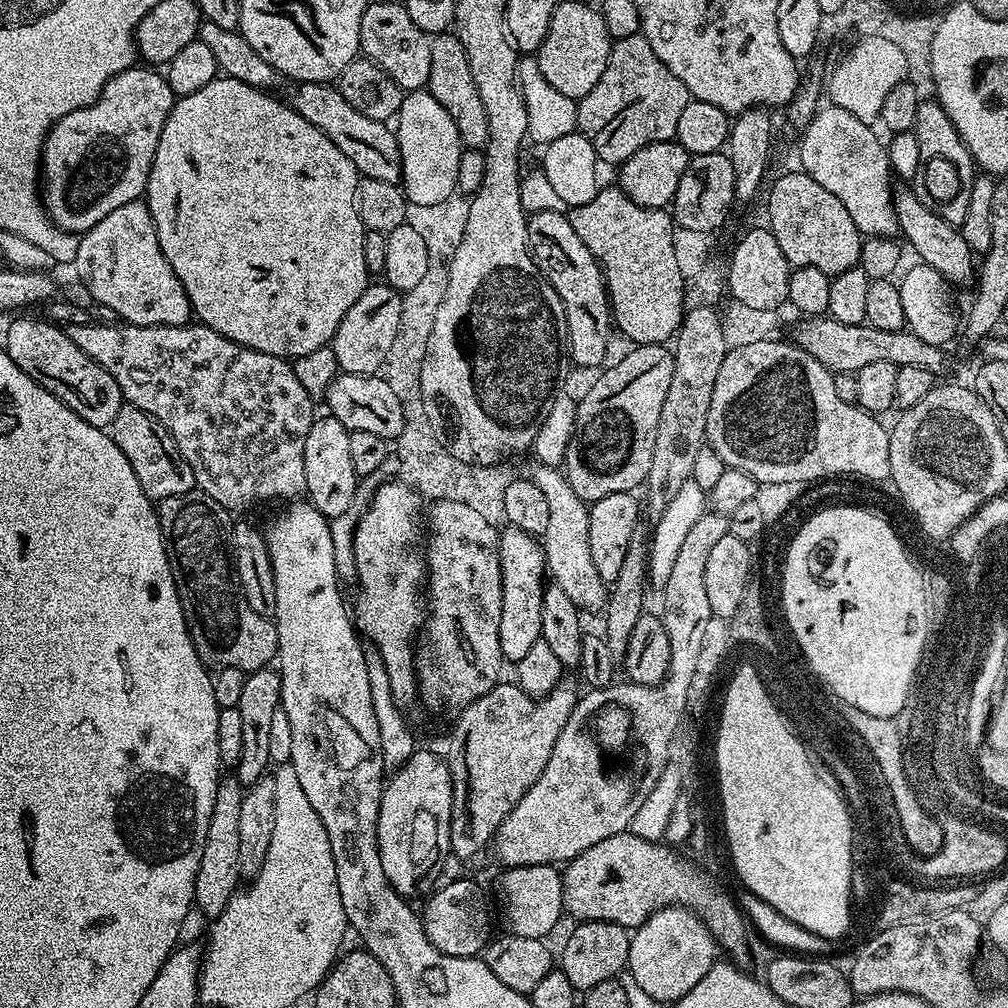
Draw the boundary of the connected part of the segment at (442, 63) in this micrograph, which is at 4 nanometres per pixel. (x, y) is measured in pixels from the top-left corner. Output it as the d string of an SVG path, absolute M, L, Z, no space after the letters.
M451 31L433 35L430 39L430 78L426 91L438 100L439 105L450 114L458 128L464 148L483 149L488 143L488 119L486 106L478 98L478 86L474 86L474 74L470 74L470 62L462 42Z

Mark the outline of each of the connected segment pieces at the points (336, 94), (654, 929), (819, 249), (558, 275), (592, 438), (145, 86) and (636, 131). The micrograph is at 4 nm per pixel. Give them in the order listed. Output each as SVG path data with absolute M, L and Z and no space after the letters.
M303 82L295 85L296 93L290 97L292 109L306 122L318 126L350 162L354 162L357 173L363 178L378 178L378 182L390 182L391 184L401 183L399 143L396 140L396 133L383 120L366 118L366 114L358 114L346 98L342 98L339 87L331 83L306 84Z
M663 908L654 913L641 928L631 933L628 941L628 966L627 975L632 975L632 980L652 1000L661 1000L668 1006L675 1005L678 998L690 994L706 974L718 963L718 942L712 937L703 920L693 914L688 908Z
M801 170L778 178L767 191L766 227L774 234L792 268L814 266L814 270L834 277L859 265L862 237L858 226L854 226L854 218L850 218L846 206L826 186L814 182L812 176Z
M542 210L529 215L527 221L528 250L532 253L532 260L564 303L571 363L575 367L599 369L608 352L608 327L614 324L600 264L596 256L590 254L586 242L578 238L564 212Z
M662 344L629 349L613 368L605 367L599 373L594 386L586 389L576 406L575 435L565 452L562 471L574 494L585 502L606 498L606 494L632 492L650 474L654 434L670 378L674 378L673 349Z
M133 66L122 70L117 76L110 77L106 82L106 86L100 92L99 98L91 106L79 108L70 114L66 114L49 130L48 136L44 140L44 151L42 153L42 199L44 208L53 224L57 224L63 232L83 234L89 232L98 222L102 222L102 218L106 218L106 214L110 214L110 210L118 210L118 206L126 206L126 202L134 202L147 193L154 154L158 150L158 138L162 138L162 130L166 126L166 118L170 118L170 110L176 105L177 99L177 96L170 90L168 77L163 71L157 70L152 66Z
M642 34L622 38L613 43L606 70L602 70L602 78L598 78L594 90L590 90L590 94L577 103L576 132L589 140L601 165L619 166L638 154L638 150L673 139L678 130L678 117L682 115L682 110L686 110L689 99L686 86L682 86L682 82L678 82L678 78L666 70L662 58L654 54L650 42L646 42Z

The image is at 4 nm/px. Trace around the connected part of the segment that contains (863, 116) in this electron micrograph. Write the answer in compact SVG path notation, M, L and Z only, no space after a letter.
M883 34L860 36L857 44L845 54L836 69L831 69L826 80L826 96L835 107L847 110L862 122L872 124L879 121L882 102L886 102L886 94L894 90L908 75L906 54L894 46L894 42L886 42Z

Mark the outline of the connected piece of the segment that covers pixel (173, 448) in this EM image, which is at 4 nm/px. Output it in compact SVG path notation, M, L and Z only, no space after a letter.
M125 406L118 410L118 418L114 418L110 429L114 446L126 454L126 462L130 462L130 470L134 470L134 478L138 478L138 486L148 495L148 499L159 502L166 498L174 498L178 494L186 494L196 488L194 470L186 458L182 458L182 450L174 442L174 438L150 414L142 410Z

